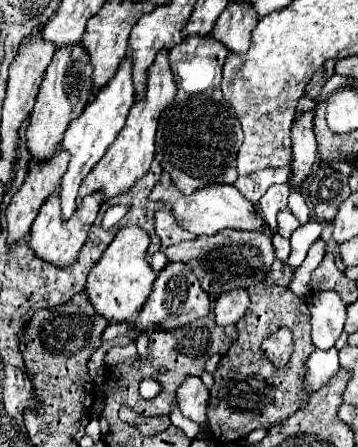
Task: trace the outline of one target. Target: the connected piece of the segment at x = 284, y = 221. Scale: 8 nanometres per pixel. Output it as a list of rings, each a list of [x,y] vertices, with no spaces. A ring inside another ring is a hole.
[[[281,210],[279,212],[279,216],[277,216],[277,224],[278,224],[278,232],[281,232],[283,236],[291,236],[291,232],[297,228],[297,226],[301,226],[301,222],[291,214],[291,210]]]

